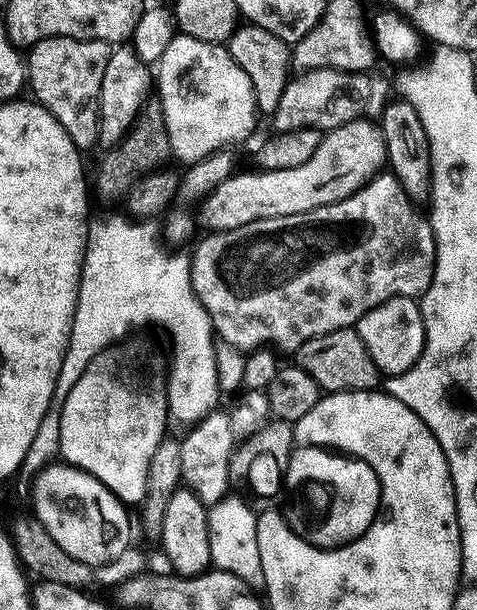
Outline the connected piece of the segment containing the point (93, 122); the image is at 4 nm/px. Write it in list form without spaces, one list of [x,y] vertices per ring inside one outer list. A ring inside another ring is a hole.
[[[56,36],[39,41],[32,45],[27,52],[27,88],[33,91],[32,99],[46,108],[63,126],[67,138],[78,150],[86,150],[92,144],[98,143],[97,131],[101,125],[101,115],[97,112],[97,103],[103,84],[103,70],[107,70],[107,58],[111,46],[105,40],[76,40],[66,36]]]

